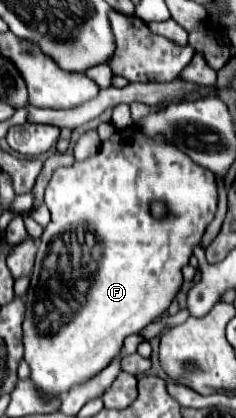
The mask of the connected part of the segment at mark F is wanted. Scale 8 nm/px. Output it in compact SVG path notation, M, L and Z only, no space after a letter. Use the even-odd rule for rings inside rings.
M128 126L128 128L116 130L108 140L104 140L100 150L94 156L90 156L82 162L74 162L72 166L56 168L48 186L46 186L44 202L50 210L50 224L44 228L40 242L38 242L38 254L36 254L36 266L32 270L32 282L30 282L30 288L24 296L24 304L26 304L24 360L28 362L28 366L32 370L32 382L38 386L38 390L44 394L44 398L60 398L70 390L72 384L84 382L84 380L96 376L102 368L106 368L120 354L122 342L126 336L136 334L146 324L150 324L158 316L162 316L162 312L166 312L166 308L170 306L170 302L174 300L174 296L178 294L178 290L182 286L182 268L188 264L188 260L194 252L194 246L200 244L206 226L212 222L212 218L216 214L218 186L216 186L214 172L210 172L208 168L196 166L196 162L192 162L174 144L168 144L168 140L162 134L148 136L138 126ZM152 202L162 202L166 206L164 218L152 216L152 212L150 212ZM76 222L92 222L92 230L88 226L80 226L80 228L72 230L72 226L76 226ZM96 238L100 238L100 242L104 242L104 258L102 258L102 246L96 244Z

